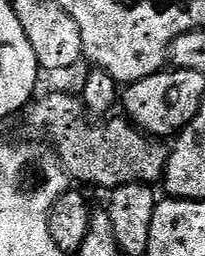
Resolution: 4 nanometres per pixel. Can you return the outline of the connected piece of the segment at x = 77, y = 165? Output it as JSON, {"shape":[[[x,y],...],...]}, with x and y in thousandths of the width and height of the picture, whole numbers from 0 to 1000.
{"shape":[[[239,363],[190,395],[137,430],[141,488],[259,551],[239,555],[259,594],[361,711],[439,707],[507,746],[546,746],[639,715],[746,723],[800,695],[829,590],[800,547],[693,520],[644,473],[590,449],[537,453],[498,469],[512,473],[498,488],[454,488],[434,504],[439,461],[400,383],[376,371]]]}

